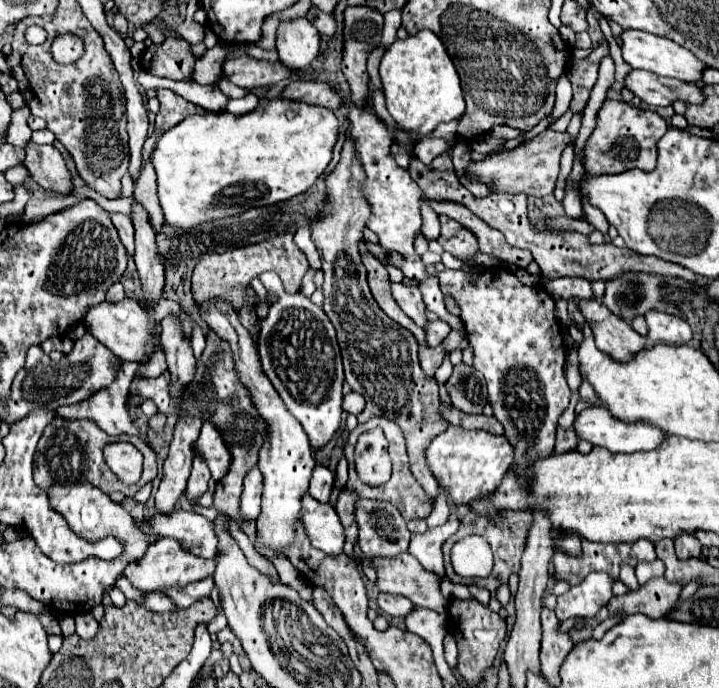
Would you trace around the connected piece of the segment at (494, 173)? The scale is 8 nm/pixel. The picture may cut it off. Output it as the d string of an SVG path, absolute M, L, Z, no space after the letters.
M546 128L534 140L520 144L514 150L502 150L482 162L474 162L474 166L470 166L470 178L482 178L482 182L486 186L492 186L496 192L524 192L526 196L548 196L554 192L560 158L568 144L572 144L572 136L568 132L554 132L552 128Z

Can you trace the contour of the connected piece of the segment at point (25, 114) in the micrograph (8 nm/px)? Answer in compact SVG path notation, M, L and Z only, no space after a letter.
M24 105L18 110L14 110L11 117L11 122L8 133L7 141L12 143L13 146L24 148L31 140L33 131L28 126L27 120L31 116L30 109Z

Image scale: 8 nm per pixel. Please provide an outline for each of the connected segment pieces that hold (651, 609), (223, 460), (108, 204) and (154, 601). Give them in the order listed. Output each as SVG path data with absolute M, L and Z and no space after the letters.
M654 578L648 584L640 586L636 592L628 592L624 596L614 596L608 602L608 614L618 616L618 614L646 614L650 618L662 618L666 616L676 600L680 598L682 586L666 582L666 578Z
M204 422L202 434L198 436L198 442L194 444L196 454L202 454L208 462L208 468L212 472L214 480L220 480L228 468L230 468L230 450L226 442L222 440L222 434L212 422Z
M98 196L96 202L98 202L104 210L118 210L118 212L130 214L130 206L132 206L134 198L114 198L114 200L108 200L108 198L104 198L104 196Z
M160 592L146 594L144 606L146 606L148 610L154 610L154 612L166 612L166 610L174 610L174 608L176 608L176 604L174 604L168 596L164 596L164 594L160 594Z

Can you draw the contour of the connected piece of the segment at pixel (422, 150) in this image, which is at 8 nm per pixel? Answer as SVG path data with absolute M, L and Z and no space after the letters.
M426 136L424 140L418 142L418 146L414 148L414 154L428 166L438 154L442 154L442 150L448 150L448 144L440 138L432 138L432 136Z

